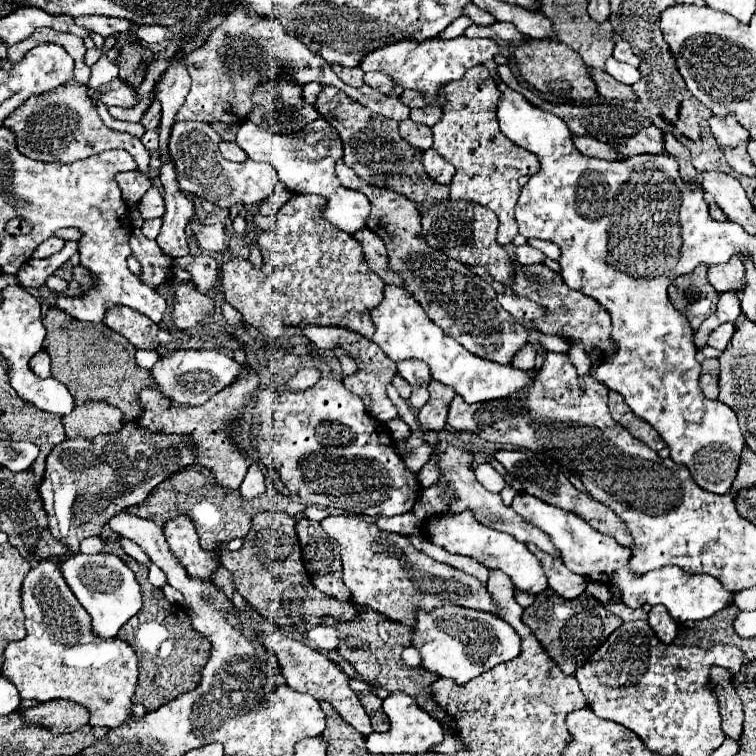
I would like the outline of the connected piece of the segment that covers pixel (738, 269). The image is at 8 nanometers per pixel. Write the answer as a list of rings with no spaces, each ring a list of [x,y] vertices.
[[[732,256],[726,264],[708,266],[708,280],[714,286],[716,292],[728,292],[736,290],[742,292],[744,288],[744,264],[740,256]]]

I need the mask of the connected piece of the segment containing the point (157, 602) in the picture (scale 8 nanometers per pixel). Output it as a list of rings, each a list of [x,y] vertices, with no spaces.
[[[112,534],[110,538],[104,540],[104,552],[120,556],[134,572],[140,588],[142,588],[142,608],[136,616],[132,616],[118,632],[118,638],[130,644],[138,656],[138,684],[134,692],[134,702],[140,702],[148,712],[160,708],[162,704],[170,702],[174,696],[180,696],[188,690],[194,690],[196,684],[200,682],[200,672],[204,664],[208,662],[210,656],[210,642],[202,638],[190,624],[190,616],[184,612],[182,606],[170,604],[162,590],[152,586],[148,582],[148,570],[138,564],[132,556],[128,556],[120,542],[118,536]]]

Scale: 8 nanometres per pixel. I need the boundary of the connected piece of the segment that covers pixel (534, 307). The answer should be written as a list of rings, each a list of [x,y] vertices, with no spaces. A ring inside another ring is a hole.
[[[512,292],[498,294],[498,302],[504,310],[508,310],[516,320],[534,320],[544,314],[544,308],[540,308],[536,302],[526,300],[522,296],[516,296]]]

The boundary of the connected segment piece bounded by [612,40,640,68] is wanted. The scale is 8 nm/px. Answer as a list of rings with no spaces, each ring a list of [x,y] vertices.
[[[620,40],[620,42],[616,42],[616,46],[614,46],[614,54],[612,54],[616,60],[622,60],[622,62],[628,62],[628,64],[632,64],[632,66],[640,66],[640,58],[632,52],[632,48],[630,48],[630,44],[628,42],[624,42],[624,40]]]

